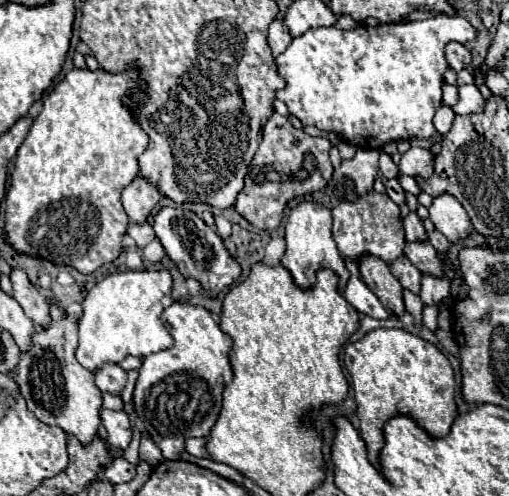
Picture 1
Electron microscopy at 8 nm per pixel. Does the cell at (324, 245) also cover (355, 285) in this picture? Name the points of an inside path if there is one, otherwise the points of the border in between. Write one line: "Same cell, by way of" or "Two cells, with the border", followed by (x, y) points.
Two cells, with the border (343, 258), (346, 269), (348, 269), (351, 275), (350, 280), (348, 281), (348, 284), (346, 285), (346, 288), (343, 290), (343, 292)

